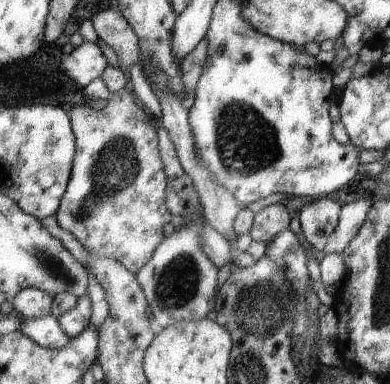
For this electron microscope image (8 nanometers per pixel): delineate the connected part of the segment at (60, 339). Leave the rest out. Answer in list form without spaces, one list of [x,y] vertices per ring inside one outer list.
[[[45,316],[36,319],[26,319],[20,325],[20,332],[30,337],[40,347],[62,349],[72,343],[72,337],[63,329],[63,325],[54,316]]]

